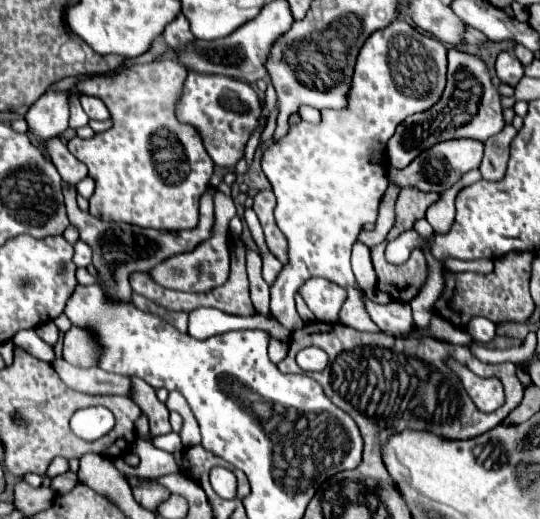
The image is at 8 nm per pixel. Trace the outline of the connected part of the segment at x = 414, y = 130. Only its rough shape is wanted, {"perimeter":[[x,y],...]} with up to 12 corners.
{"perimeter":[[447,50],[447,88],[387,142],[391,166],[451,138],[503,130],[481,56]]}

